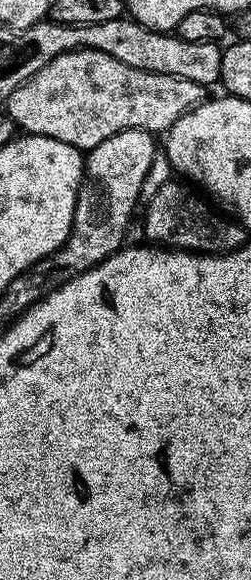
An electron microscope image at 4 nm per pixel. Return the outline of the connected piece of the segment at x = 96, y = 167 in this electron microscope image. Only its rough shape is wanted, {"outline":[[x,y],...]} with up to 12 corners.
{"outline":[[126,130],[86,151],[71,227],[114,254],[155,162]]}

